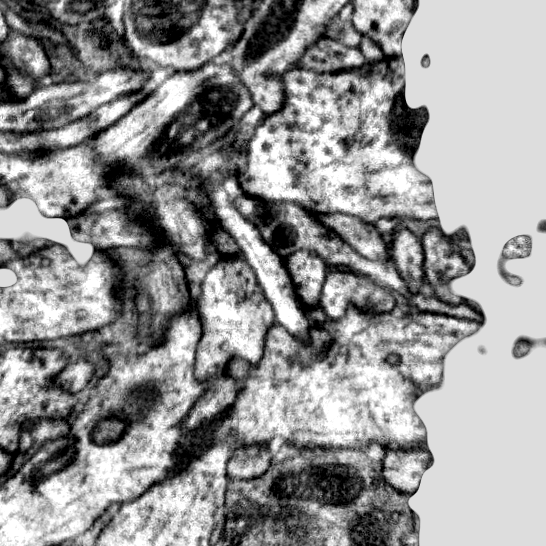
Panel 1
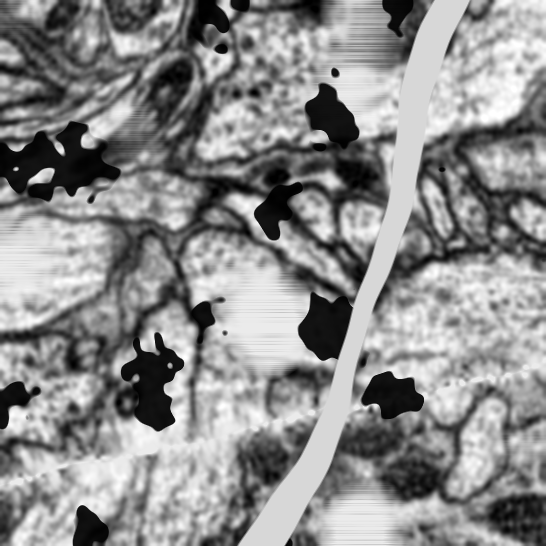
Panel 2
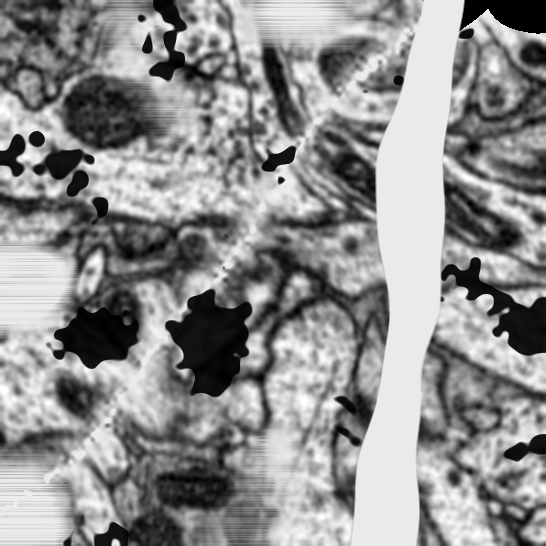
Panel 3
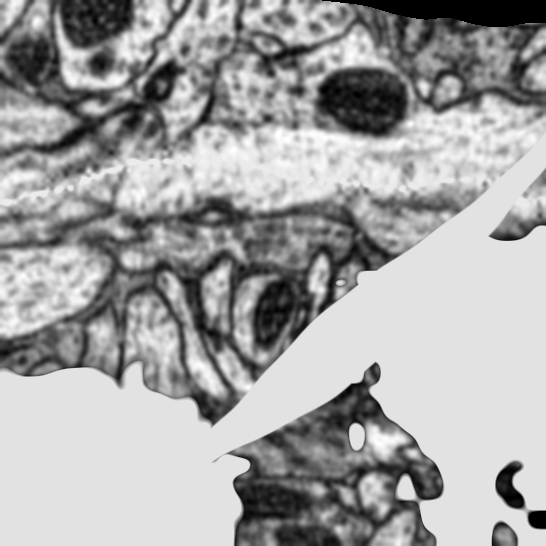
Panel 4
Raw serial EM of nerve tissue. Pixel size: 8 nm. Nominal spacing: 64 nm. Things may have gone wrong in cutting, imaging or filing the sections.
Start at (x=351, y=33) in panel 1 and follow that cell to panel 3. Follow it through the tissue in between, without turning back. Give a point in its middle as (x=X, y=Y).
(x=209, y=68)

